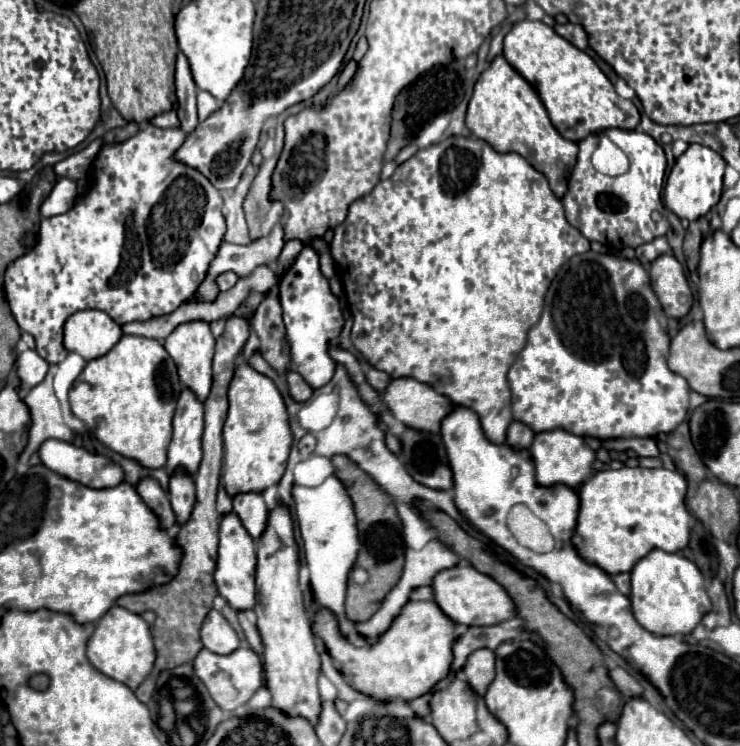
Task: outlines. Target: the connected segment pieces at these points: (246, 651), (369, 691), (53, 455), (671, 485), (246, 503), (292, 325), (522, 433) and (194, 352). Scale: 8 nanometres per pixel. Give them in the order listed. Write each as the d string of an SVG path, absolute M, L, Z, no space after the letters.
M203 648L193 660L193 668L197 676L203 680L203 684L209 688L213 700L217 700L217 706L225 712L233 712L235 708L247 704L263 684L263 664L251 648L237 648L227 656L219 656Z
M433 600L429 602L407 602L401 612L391 622L389 630L379 636L373 646L353 648L343 642L343 636L333 628L333 614L317 610L313 616L315 634L323 638L329 654L339 666L341 674L351 682L351 686L375 700L415 700L427 694L439 680L449 672L453 660L453 628L455 624L437 608Z
M45 440L39 448L39 458L55 474L89 488L111 488L123 482L123 470L117 464L69 442Z
M629 468L601 470L579 490L581 508L573 544L587 560L607 574L631 572L631 568L653 548L679 552L690 538L691 514L685 506L687 480L677 470L667 468Z
M245 494L245 496L235 496L233 498L233 512L239 516L241 524L245 526L245 530L251 534L251 538L257 542L261 538L261 534L267 528L267 506L263 502L261 494Z
M309 244L283 272L279 280L279 300L283 306L283 322L295 370L311 388L325 386L335 372L335 362L329 356L329 340L341 334L345 320L339 308L339 300L329 288L329 280L319 270L319 254Z
M513 420L507 430L507 444L513 444L513 448L529 448L533 442L533 436L535 432L527 424Z
M189 322L189 324L181 324L177 326L163 342L165 350L169 352L169 356L173 358L173 362L177 364L179 370L179 380L183 384L183 388L191 390L199 402L205 402L211 390L211 360L213 360L213 348L215 348L215 338L209 330L209 324L205 322Z

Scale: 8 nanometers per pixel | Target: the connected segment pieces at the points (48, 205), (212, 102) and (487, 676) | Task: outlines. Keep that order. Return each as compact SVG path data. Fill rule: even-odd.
M61 178L55 184L53 192L41 204L41 216L51 218L57 214L63 214L75 204L75 200L77 200L77 182L69 178Z
M199 92L197 108L199 108L199 120L205 120L209 114L213 114L217 108L221 108L221 104L209 92Z
M479 648L479 650L471 652L463 672L465 672L471 688L479 696L483 696L485 688L491 684L491 680L495 676L495 652L489 648Z

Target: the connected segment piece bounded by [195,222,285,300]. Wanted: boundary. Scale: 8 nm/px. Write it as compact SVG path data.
M277 222L273 226L271 236L257 238L257 240L245 244L245 246L223 242L221 248L217 250L217 256L215 256L215 260L209 266L207 278L201 282L201 288L197 290L195 298L199 298L199 300L213 300L213 296L217 296L217 284L213 284L213 280L221 272L231 270L235 274L249 276L257 266L277 264L283 246L285 246L283 222Z

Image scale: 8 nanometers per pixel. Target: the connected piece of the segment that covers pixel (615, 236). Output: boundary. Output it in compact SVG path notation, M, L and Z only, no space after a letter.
M609 128L605 130L605 136L629 156L631 168L627 174L613 178L597 172L595 168L591 168L591 158L599 142L599 136L589 134L581 140L578 143L575 168L567 182L567 192L561 198L565 218L591 242L595 240L611 248L619 246L619 250L625 246L637 248L657 236L663 236L669 228L669 222L661 213L664 212L663 202L659 200L659 194L663 192L665 184L665 168L667 168L665 152L649 134L639 130Z

